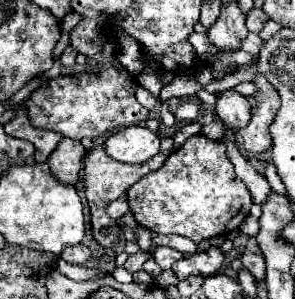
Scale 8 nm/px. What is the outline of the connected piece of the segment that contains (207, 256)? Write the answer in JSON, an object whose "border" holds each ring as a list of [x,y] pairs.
{"border":[[[211,247],[207,251],[199,251],[195,255],[189,255],[189,257],[183,257],[181,261],[173,263],[171,271],[175,273],[175,277],[179,281],[185,281],[193,275],[203,275],[203,277],[211,277],[219,271],[223,263],[223,253],[221,249],[217,247]]]}

